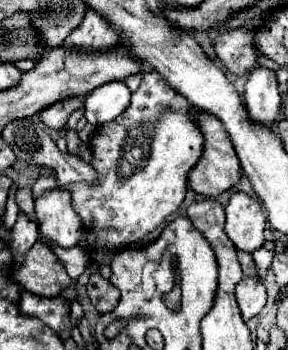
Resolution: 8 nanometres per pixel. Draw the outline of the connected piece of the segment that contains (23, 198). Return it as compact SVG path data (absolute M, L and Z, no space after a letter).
M29 188L17 190L17 204L19 204L19 210L21 210L21 212L25 212L25 214L29 216L29 220L37 222L35 212L33 212L33 195Z

